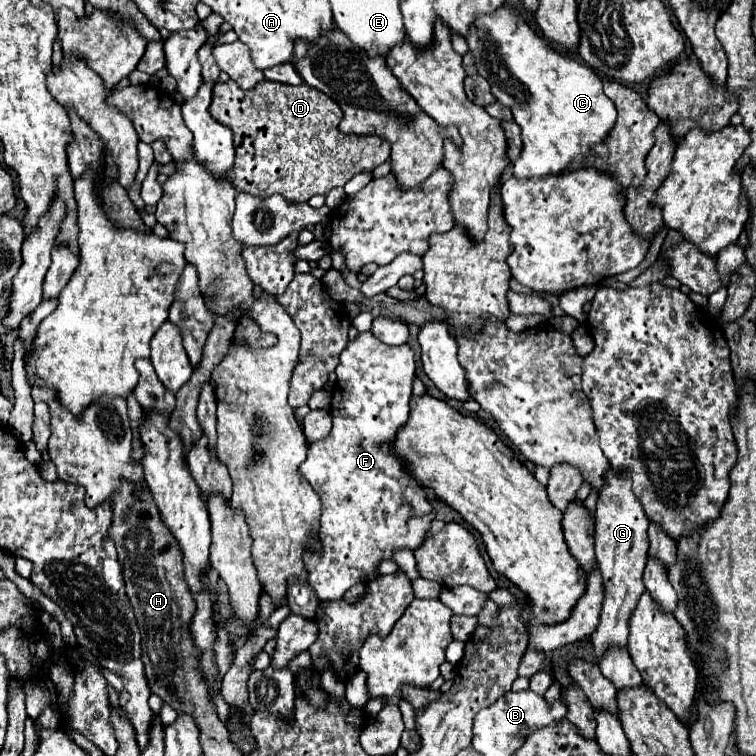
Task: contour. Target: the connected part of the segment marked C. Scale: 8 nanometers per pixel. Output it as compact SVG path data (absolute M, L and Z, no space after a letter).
M502 6L496 12L478 18L466 40L470 52L476 56L474 64L478 68L478 74L488 80L496 100L500 100L504 106L512 110L514 122L522 128L524 150L522 156L512 164L512 174L516 178L542 178L550 174L560 174L568 170L574 158L588 158L592 154L592 146L606 142L606 134L610 134L616 122L616 106L604 94L602 80L586 64L574 58L566 58L560 52L552 50L522 20L522 16L516 10Z

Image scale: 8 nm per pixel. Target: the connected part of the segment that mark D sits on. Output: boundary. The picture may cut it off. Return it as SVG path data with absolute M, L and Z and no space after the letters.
M262 80L252 90L242 90L236 82L216 82L212 90L210 116L226 124L234 132L236 162L234 162L234 180L232 186L238 192L252 196L272 196L282 194L288 202L308 202L312 196L326 196L332 188L344 186L352 176L360 172L372 172L376 166L384 164L390 156L390 144L380 136L346 136L338 130L342 120L342 110L330 110L330 102L324 92L300 84L288 86L280 82Z

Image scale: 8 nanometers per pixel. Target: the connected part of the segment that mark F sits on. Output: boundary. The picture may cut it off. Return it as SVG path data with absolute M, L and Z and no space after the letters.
M370 332L358 334L348 342L336 366L338 382L332 396L332 432L316 442L310 442L308 458L300 464L300 474L310 482L320 496L324 510L320 518L322 556L306 560L308 584L320 600L340 600L346 590L361 583L368 583L380 576L378 566L384 560L394 560L396 550L416 550L432 528L436 512L428 502L426 488L406 468L406 462L396 454L394 442L402 424L410 416L412 382L416 378L416 362L410 346L386 346Z

